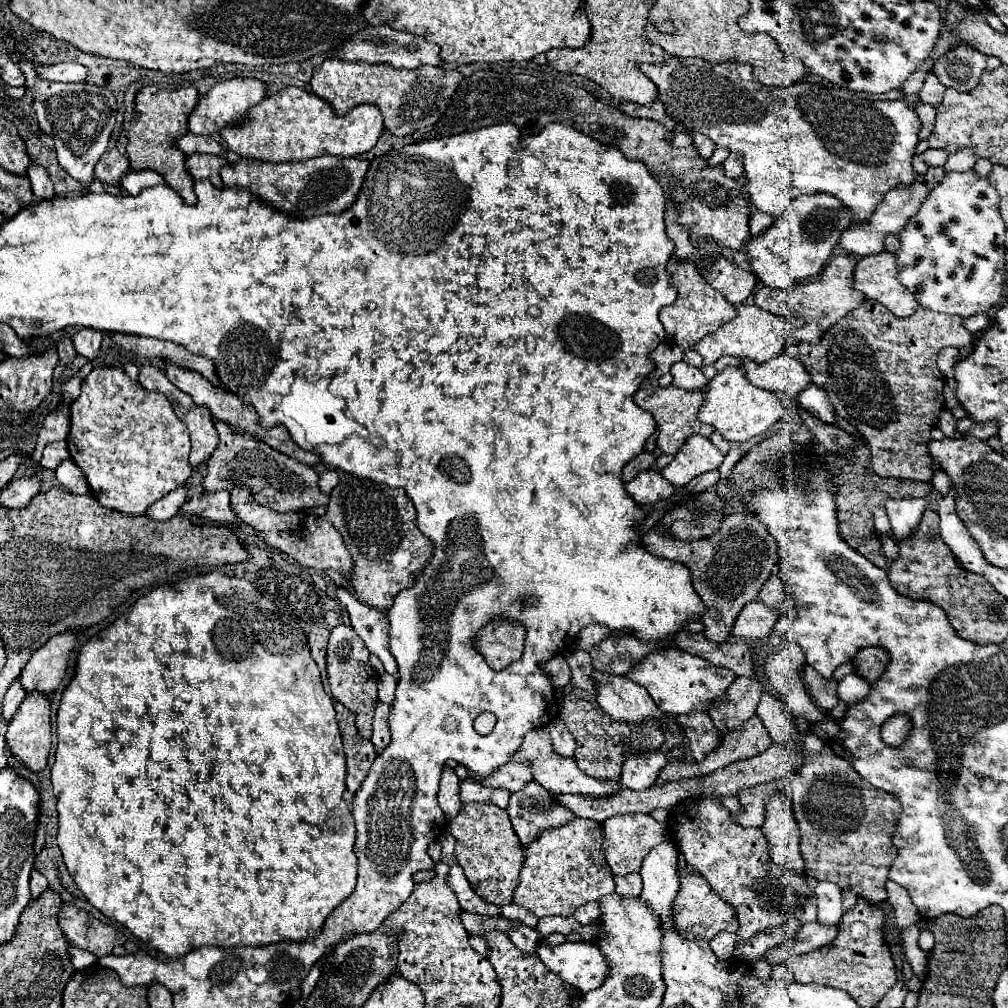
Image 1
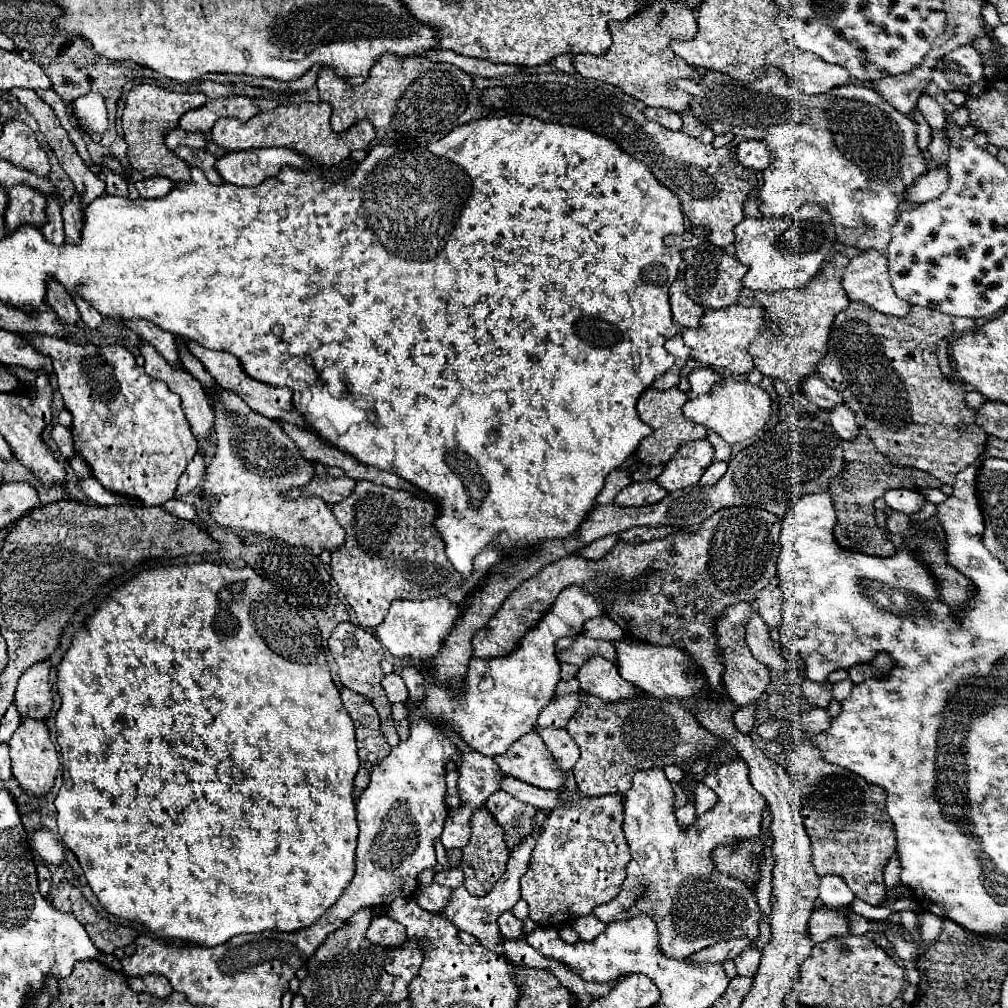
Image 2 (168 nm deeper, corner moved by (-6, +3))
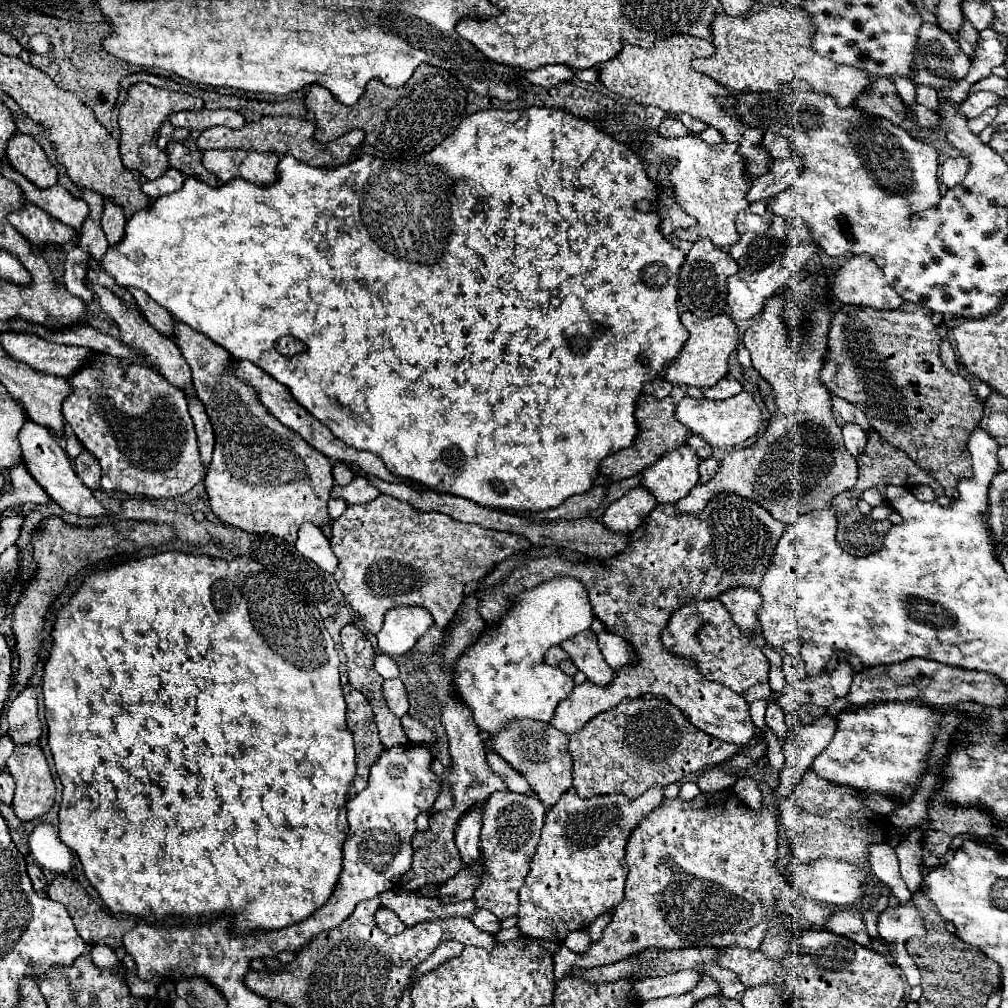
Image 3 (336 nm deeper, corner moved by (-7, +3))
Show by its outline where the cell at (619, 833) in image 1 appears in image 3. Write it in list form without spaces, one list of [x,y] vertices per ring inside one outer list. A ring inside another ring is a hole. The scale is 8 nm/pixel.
[[[733,786],[719,792],[701,792],[693,800],[665,798],[649,816],[645,816],[637,828],[631,832],[627,842],[625,862],[629,866],[629,876],[625,884],[623,902],[613,908],[611,922],[603,930],[599,942],[591,944],[583,954],[567,950],[563,944],[553,956],[555,978],[561,980],[571,968],[591,968],[605,966],[611,962],[625,960],[635,952],[647,948],[659,950],[681,950],[697,946],[741,946],[757,950],[763,942],[765,930],[775,914],[789,912],[799,914],[791,924],[793,930],[801,928],[821,928],[827,916],[835,910],[829,904],[817,902],[811,896],[789,888],[789,882],[777,868],[777,819],[767,808],[756,812],[737,796]]]

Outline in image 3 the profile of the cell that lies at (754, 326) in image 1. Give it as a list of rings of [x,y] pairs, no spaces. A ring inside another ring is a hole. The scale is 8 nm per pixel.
[[[683,312],[681,324],[687,328],[689,338],[687,338],[683,350],[679,352],[675,364],[669,366],[665,378],[673,384],[685,384],[685,386],[697,386],[697,388],[715,386],[717,380],[721,380],[729,374],[729,356],[737,350],[739,340],[741,340],[735,320],[731,320],[731,316],[727,316],[727,312],[721,312],[709,320],[697,318],[691,312]]]

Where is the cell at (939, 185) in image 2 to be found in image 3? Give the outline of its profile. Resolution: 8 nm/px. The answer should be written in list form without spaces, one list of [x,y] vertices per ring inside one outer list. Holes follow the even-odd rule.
[[[949,158],[941,166],[941,184],[947,188],[955,188],[967,172],[967,160],[965,158]]]

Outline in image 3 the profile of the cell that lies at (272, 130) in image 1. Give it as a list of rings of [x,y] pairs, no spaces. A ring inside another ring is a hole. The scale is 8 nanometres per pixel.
[[[263,116],[261,120],[255,120],[255,122],[249,122],[245,124],[241,130],[231,130],[231,128],[225,128],[225,126],[215,126],[215,128],[209,128],[205,132],[201,132],[201,136],[197,138],[197,148],[199,150],[255,150],[255,152],[275,152],[275,154],[291,154],[295,156],[297,160],[309,164],[309,166],[329,166],[329,168],[335,168],[335,166],[341,166],[347,162],[347,146],[355,148],[363,142],[365,138],[365,132],[363,130],[351,130],[347,132],[345,136],[329,142],[329,144],[321,144],[315,140],[315,122],[311,120],[305,120],[305,118],[297,118],[297,116]]]

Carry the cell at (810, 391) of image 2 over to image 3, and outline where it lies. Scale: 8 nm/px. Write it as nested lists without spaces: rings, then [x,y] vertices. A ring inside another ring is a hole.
[[[831,394],[831,406],[833,406],[833,410],[843,418],[843,422],[855,422],[855,424],[859,424],[865,432],[871,432],[867,416],[865,416],[857,406],[853,406],[851,402],[847,402],[847,400]]]

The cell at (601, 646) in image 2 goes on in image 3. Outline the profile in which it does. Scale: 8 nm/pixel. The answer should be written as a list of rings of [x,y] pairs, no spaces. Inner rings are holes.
[[[551,646],[545,654],[545,662],[551,666],[559,666],[563,660],[569,660],[569,654],[561,646]]]

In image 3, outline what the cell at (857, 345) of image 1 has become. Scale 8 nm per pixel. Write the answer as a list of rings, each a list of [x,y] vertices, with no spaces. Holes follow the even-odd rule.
[[[905,302],[903,308],[887,312],[865,306],[839,306],[831,320],[827,342],[829,354],[821,370],[821,380],[829,392],[835,392],[835,396],[841,396],[863,410],[871,422],[871,428],[879,432],[883,440],[911,456],[915,464],[939,480],[949,500],[957,500],[957,480],[971,476],[971,454],[967,444],[983,416],[983,402],[973,394],[963,376],[947,372],[941,364],[941,338],[931,322],[931,314],[931,310],[911,302]]]

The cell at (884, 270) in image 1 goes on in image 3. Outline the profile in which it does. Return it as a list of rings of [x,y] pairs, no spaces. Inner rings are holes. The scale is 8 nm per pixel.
[[[867,254],[851,256],[831,278],[833,296],[841,304],[869,306],[875,310],[895,310],[905,300],[883,280],[881,268]]]

